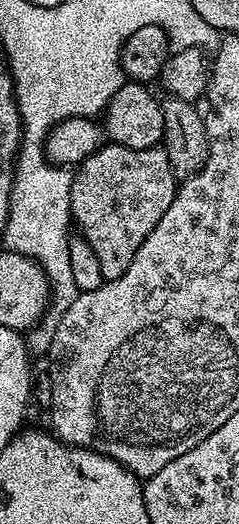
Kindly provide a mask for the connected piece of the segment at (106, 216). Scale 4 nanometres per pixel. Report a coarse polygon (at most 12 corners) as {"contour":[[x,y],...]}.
{"contour":[[99,145],[70,216],[103,279],[128,272],[174,199],[161,145]]}

